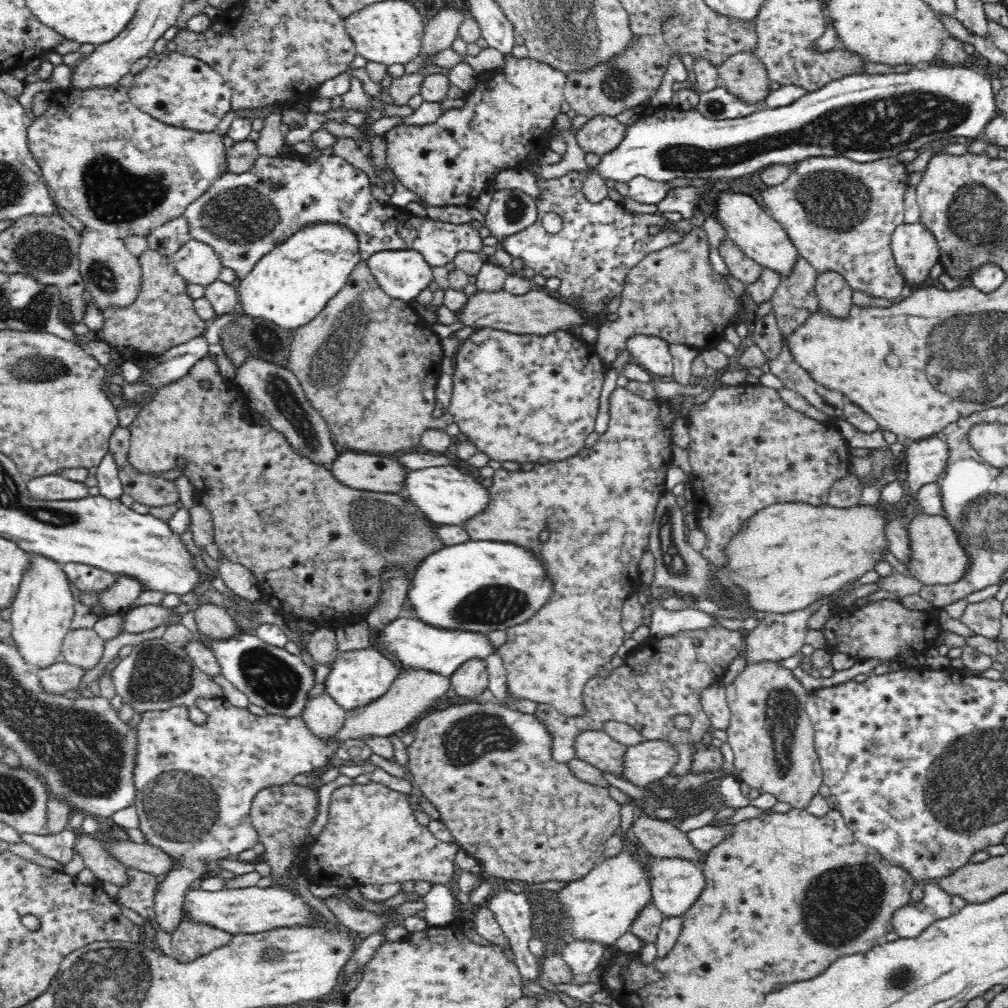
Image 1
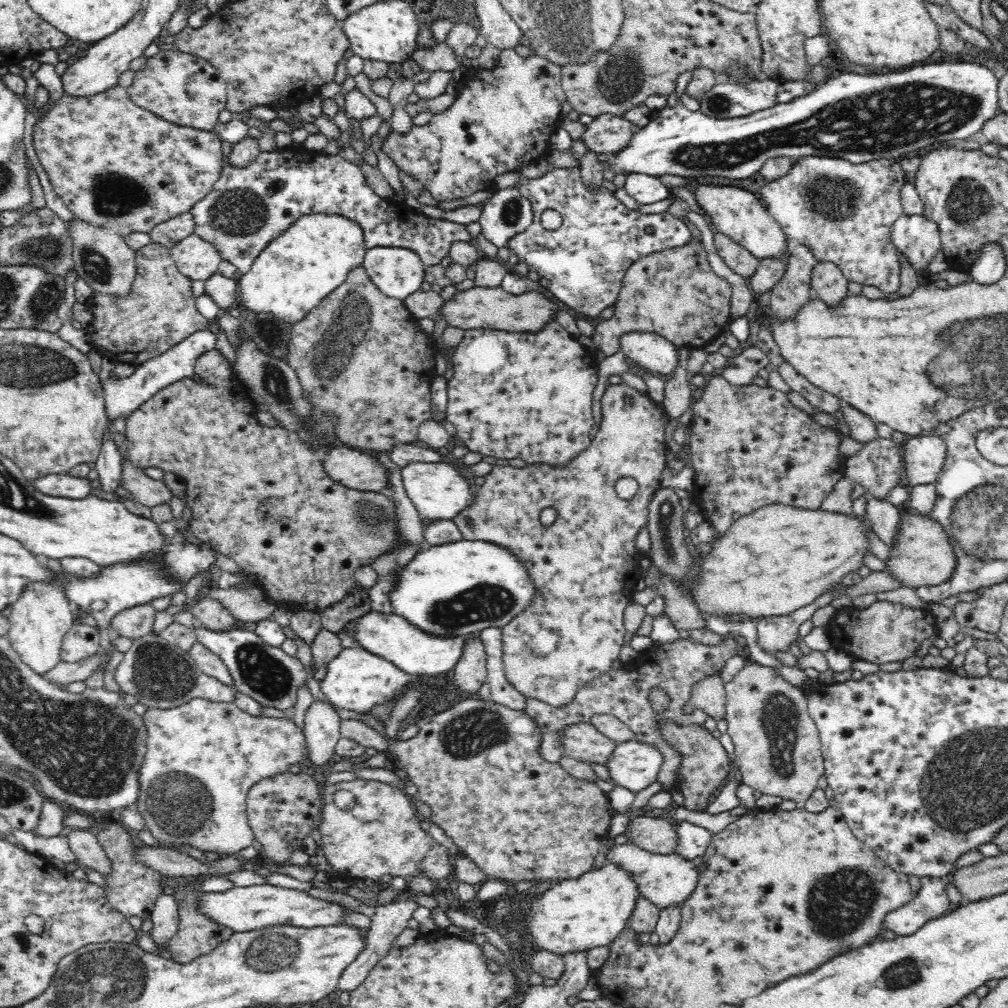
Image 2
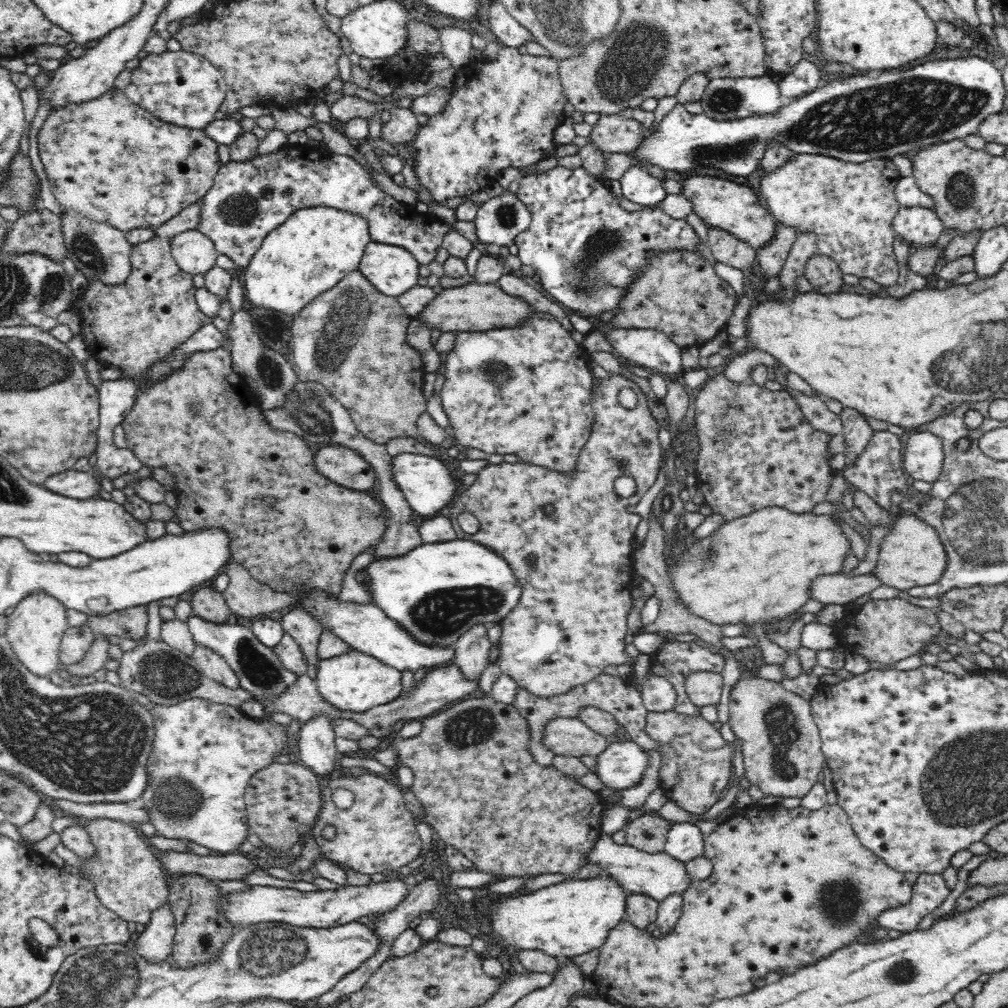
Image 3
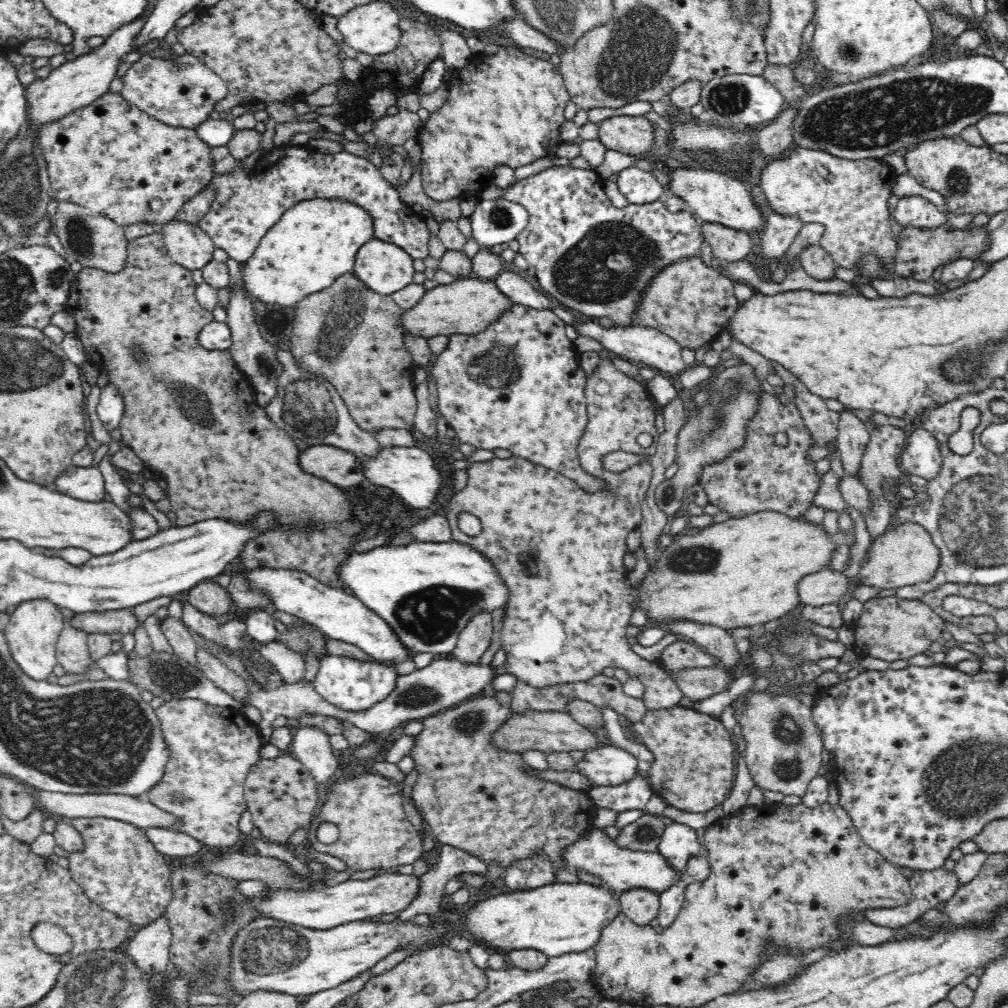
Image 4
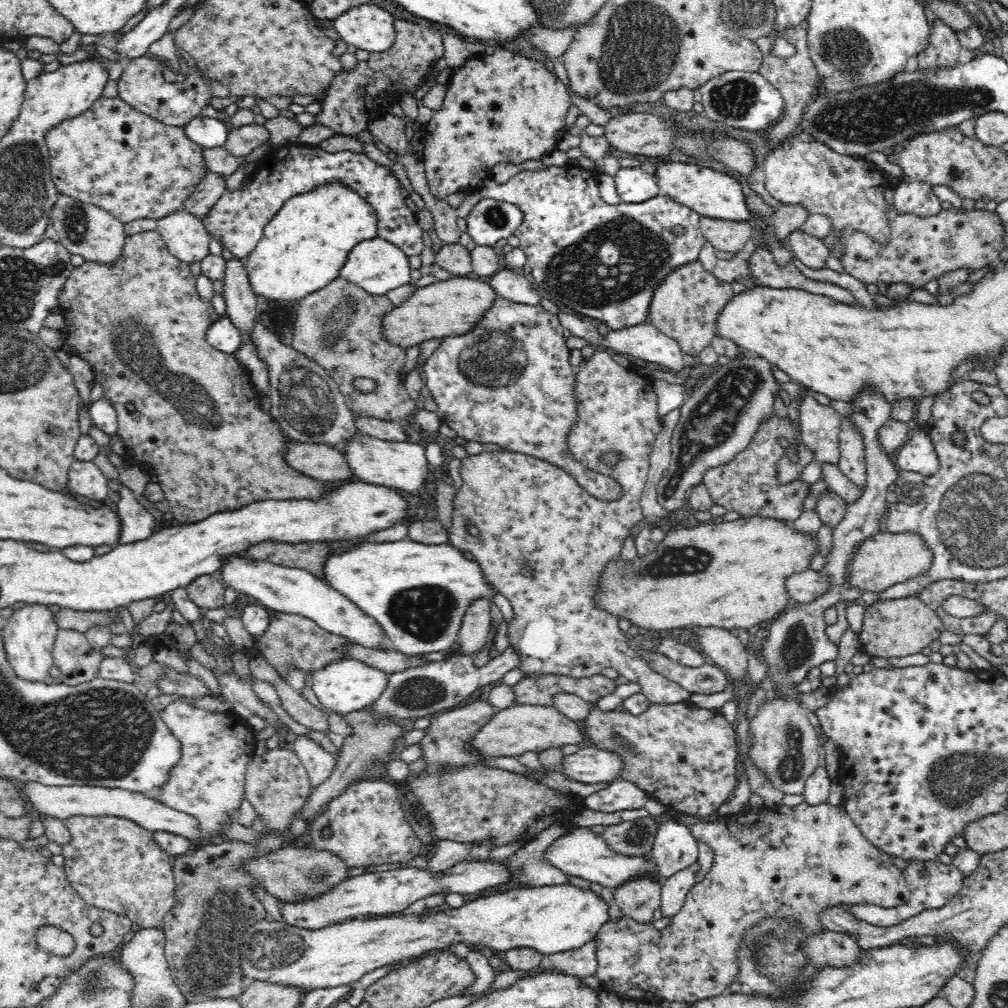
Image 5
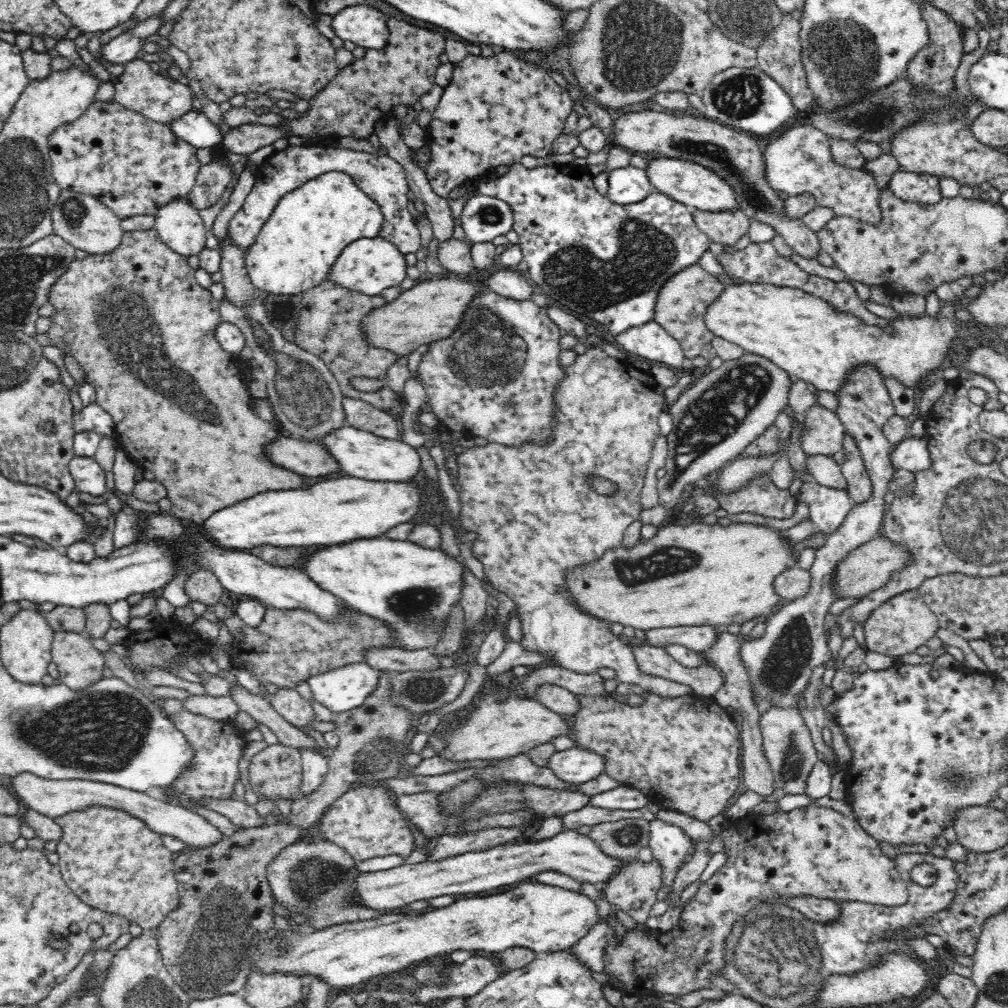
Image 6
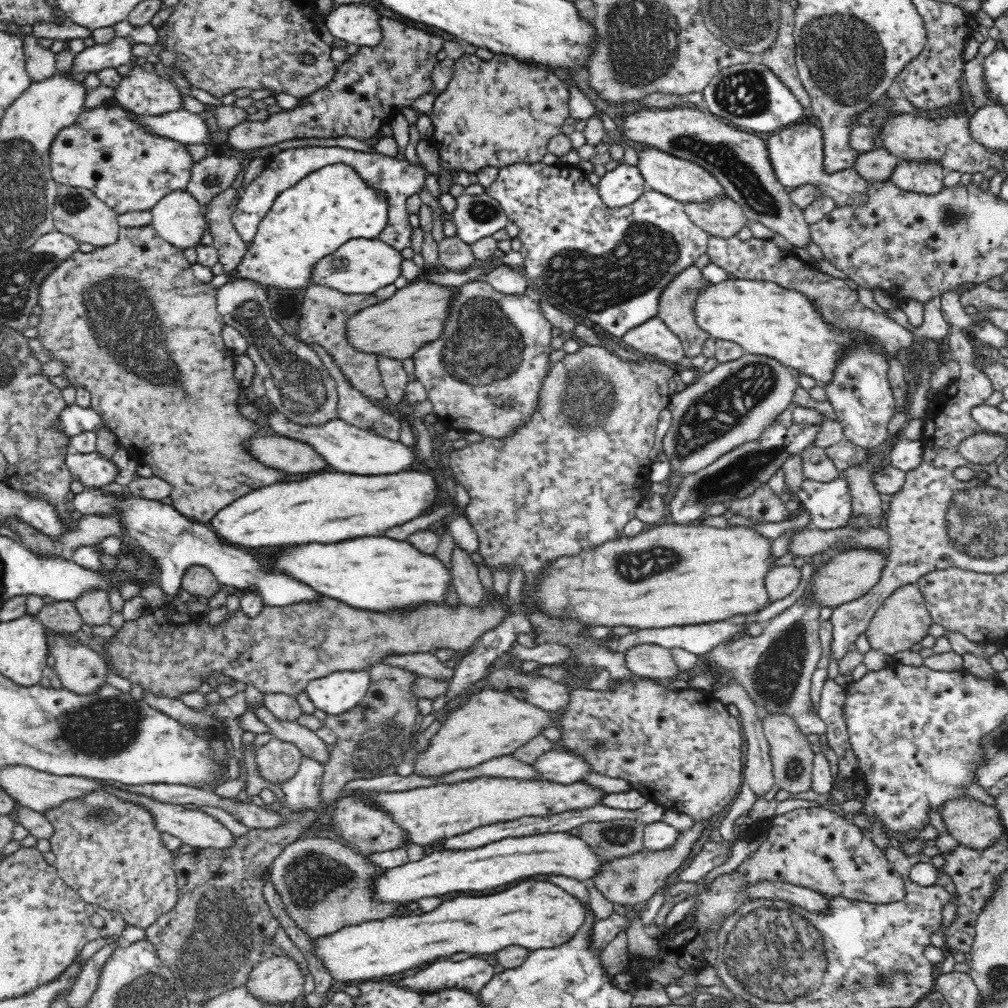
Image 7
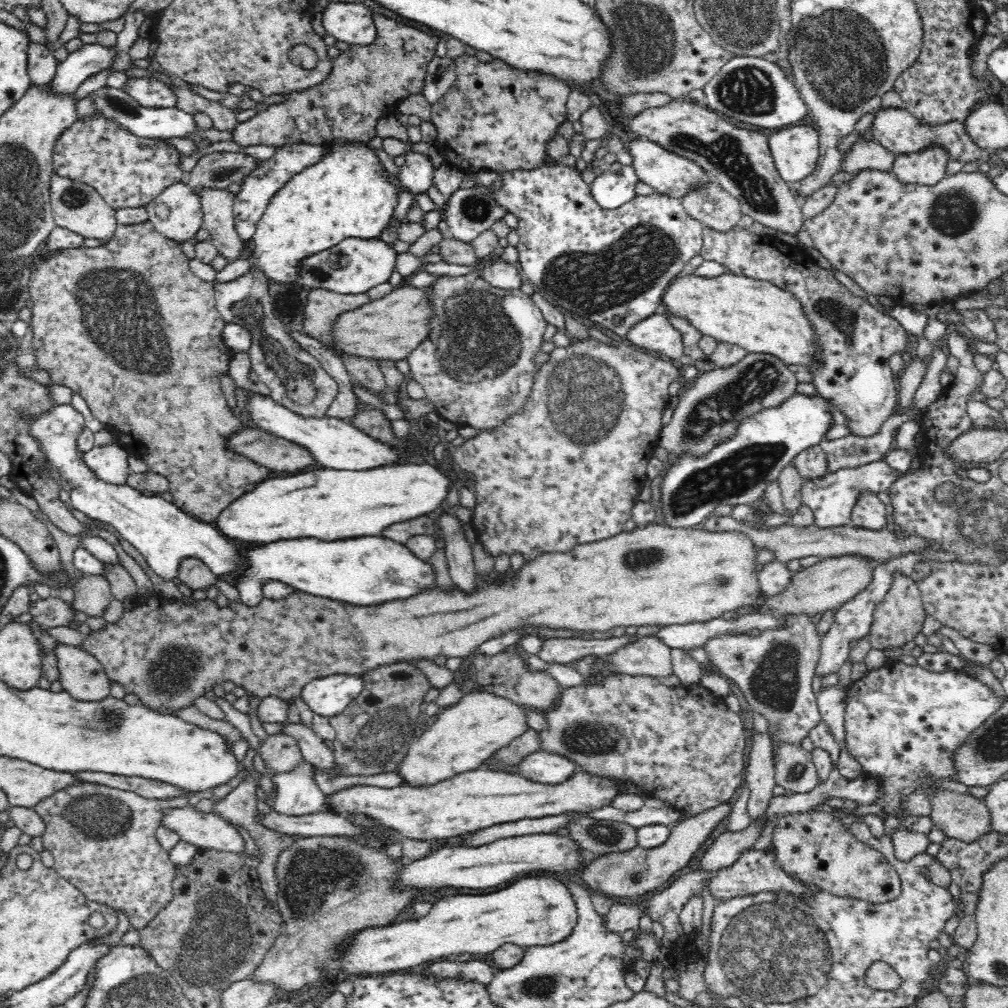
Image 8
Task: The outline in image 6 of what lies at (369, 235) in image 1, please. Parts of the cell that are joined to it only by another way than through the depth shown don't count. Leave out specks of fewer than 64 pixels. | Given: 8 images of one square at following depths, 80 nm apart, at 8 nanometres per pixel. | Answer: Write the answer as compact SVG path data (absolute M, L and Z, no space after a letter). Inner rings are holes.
M322 145L287 146L276 151L257 165L256 182L245 198L241 209L228 222L227 236L234 247L248 250L260 234L262 225L270 219L279 200L294 189L300 188L306 181L327 172L338 171L350 176L356 187L362 189L376 205L380 207L384 221L379 235L389 240L402 254L416 253L422 250L420 232L416 222L406 207L409 188L406 173L400 163L386 153L374 155L369 152L356 152L352 149L330 148Z

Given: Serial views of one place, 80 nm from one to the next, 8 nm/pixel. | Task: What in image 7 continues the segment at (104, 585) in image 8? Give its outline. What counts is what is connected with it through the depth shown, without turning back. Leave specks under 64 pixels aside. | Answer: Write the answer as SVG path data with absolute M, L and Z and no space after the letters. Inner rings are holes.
M90 590L75 602L76 610L81 614L83 622L91 628L109 624L112 608L106 591Z

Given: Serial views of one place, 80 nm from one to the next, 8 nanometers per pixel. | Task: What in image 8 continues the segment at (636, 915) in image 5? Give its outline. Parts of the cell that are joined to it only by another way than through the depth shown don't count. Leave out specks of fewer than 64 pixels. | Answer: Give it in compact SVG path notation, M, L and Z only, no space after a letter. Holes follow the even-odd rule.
M726 801L717 807L705 810L693 817L687 816L681 823L672 826L668 840L656 848L644 848L636 845L626 852L617 852L598 857L588 863L580 874L580 878L588 884L590 890L604 893L608 897L628 898L636 900L649 892L656 892L658 887L666 884L670 876L690 864L696 852L702 848L702 842L708 840L710 832L730 814L730 804Z

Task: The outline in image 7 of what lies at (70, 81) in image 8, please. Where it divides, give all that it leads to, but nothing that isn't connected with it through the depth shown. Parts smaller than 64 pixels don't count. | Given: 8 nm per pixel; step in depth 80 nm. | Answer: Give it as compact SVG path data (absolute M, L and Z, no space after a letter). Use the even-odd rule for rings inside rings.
M114 36L106 44L95 44L86 47L82 52L76 53L74 68L70 75L78 81L84 81L88 72L101 71L105 68L116 69L124 64L131 63L134 44L128 38Z

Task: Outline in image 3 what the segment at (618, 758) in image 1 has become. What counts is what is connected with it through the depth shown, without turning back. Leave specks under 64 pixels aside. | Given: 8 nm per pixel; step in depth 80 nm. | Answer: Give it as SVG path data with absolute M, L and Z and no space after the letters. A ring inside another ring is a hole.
M559 718L545 726L543 743L555 755L594 756L597 758L609 746L611 740L594 732L579 718Z

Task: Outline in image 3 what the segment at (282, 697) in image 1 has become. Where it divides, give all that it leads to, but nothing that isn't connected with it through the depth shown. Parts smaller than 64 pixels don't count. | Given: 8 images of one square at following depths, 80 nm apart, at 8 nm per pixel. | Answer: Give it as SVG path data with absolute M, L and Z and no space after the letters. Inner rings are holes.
M194 614L188 617L188 626L194 640L216 654L219 654L229 665L236 677L238 685L246 690L253 698L264 701L273 701L282 696L290 686L297 682L300 675L287 669L272 650L272 647L262 644L250 627L242 625L214 624L200 619Z

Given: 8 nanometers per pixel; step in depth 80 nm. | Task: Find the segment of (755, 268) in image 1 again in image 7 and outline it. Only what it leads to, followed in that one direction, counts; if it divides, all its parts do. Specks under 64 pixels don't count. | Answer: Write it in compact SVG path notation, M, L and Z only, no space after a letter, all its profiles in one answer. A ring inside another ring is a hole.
M722 197L709 203L686 203L686 215L692 223L710 236L729 239L737 236L749 219L740 204L730 197Z

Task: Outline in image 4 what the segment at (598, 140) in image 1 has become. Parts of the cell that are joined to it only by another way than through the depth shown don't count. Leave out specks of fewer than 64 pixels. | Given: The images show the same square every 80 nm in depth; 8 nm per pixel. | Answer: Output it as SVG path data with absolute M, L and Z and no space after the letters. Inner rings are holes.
M614 115L598 123L597 139L606 150L638 155L652 150L654 128L643 115Z

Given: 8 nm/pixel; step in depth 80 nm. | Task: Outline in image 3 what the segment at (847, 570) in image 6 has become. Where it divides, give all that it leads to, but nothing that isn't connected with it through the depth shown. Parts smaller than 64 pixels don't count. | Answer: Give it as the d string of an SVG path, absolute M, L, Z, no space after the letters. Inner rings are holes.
M912 512L898 515L879 548L877 566L871 569L886 586L908 590L938 582L948 567L948 553L938 531Z

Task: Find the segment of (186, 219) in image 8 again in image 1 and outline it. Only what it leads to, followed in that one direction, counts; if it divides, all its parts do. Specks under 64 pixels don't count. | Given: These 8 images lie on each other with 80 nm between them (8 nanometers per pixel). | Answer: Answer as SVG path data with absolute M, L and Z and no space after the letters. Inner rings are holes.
M192 238L170 257L182 278L200 286L208 286L217 281L223 267L211 246Z

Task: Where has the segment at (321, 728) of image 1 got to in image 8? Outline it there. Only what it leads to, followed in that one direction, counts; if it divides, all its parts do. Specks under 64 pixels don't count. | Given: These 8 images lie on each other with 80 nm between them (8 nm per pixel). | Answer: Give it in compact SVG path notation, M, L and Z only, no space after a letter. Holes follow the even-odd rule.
M302 760L292 772L272 774L271 780L275 789L268 806L280 814L292 816L309 815L324 810L326 794L314 778L316 769L318 768L312 763Z

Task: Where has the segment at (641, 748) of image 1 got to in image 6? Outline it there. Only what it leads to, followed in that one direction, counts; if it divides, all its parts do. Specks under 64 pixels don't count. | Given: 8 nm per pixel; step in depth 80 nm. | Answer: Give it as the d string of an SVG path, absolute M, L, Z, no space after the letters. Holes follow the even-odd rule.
M577 746L556 751L550 757L547 767L554 770L554 774L564 782L582 784L606 773L605 764L605 758L601 754Z

